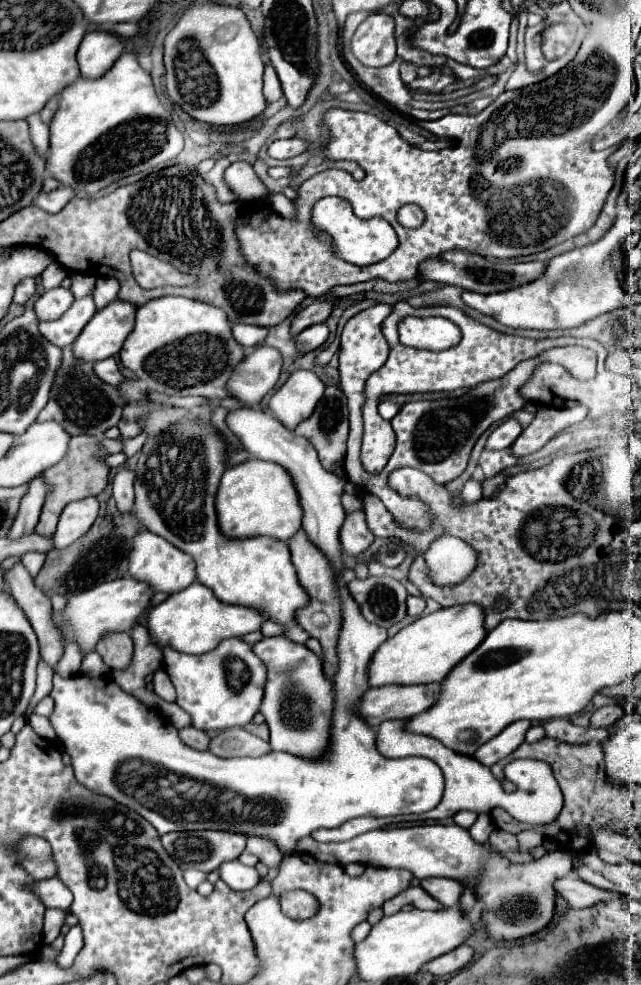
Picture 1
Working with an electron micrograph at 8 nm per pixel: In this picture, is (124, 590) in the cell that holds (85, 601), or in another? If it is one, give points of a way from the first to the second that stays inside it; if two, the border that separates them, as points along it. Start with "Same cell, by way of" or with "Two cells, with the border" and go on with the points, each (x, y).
Same cell, by way of (111, 600)

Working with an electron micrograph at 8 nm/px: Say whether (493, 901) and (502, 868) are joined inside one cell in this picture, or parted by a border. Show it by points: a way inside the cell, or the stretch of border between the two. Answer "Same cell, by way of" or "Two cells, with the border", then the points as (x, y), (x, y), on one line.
Same cell, by way of (494, 885)

